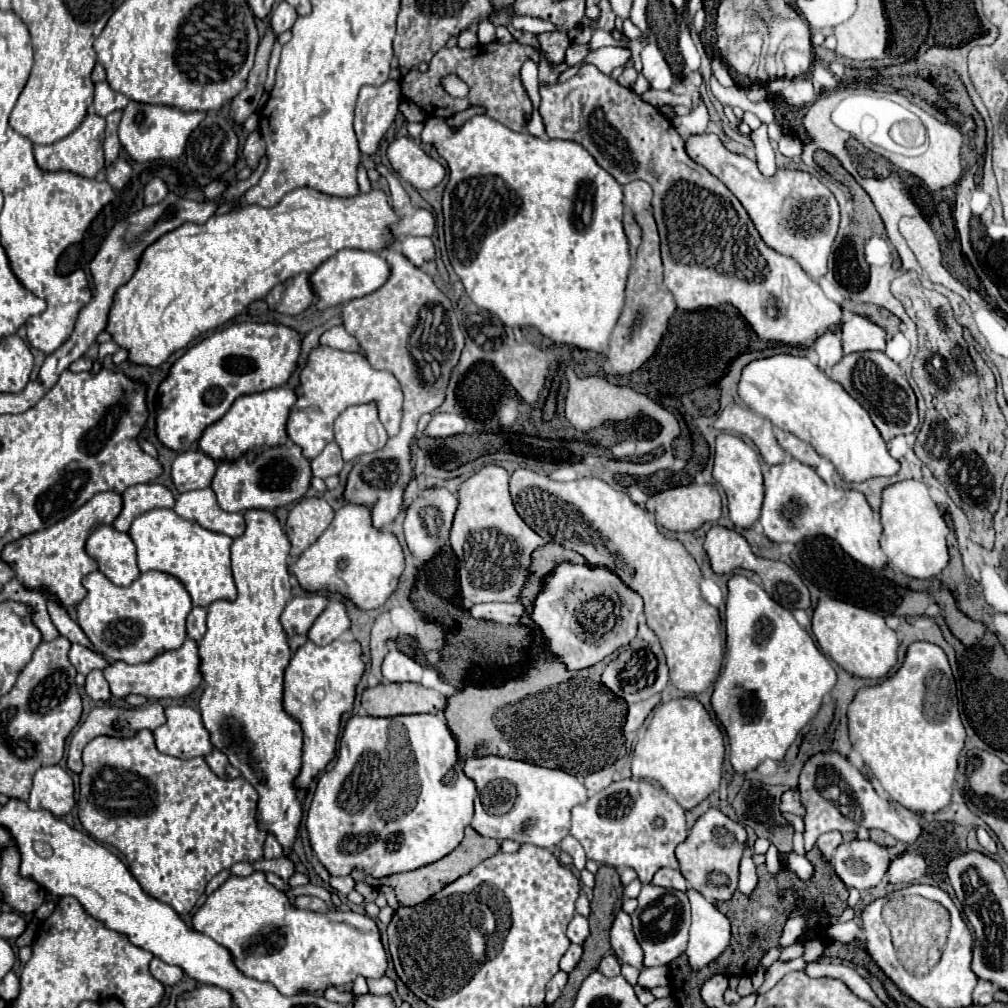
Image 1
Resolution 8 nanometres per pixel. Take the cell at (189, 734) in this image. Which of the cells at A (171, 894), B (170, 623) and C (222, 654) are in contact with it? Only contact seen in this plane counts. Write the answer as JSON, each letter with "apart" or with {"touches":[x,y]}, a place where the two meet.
{"A":{"touches":[170,754]},"B":"apart","C":{"touches":[205,728]}}

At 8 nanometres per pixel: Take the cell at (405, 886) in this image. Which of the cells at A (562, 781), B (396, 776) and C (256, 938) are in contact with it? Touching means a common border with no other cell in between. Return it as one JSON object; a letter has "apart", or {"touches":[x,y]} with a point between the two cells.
{"A":{"touches":[481,834]},"B":{"touches":[414,868]},"C":"apart"}

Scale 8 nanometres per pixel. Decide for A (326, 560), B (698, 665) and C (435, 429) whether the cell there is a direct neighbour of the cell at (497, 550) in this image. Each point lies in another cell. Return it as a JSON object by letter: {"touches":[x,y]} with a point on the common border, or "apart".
{"A":"apart","B":{"touches":[525,522]},"C":"apart"}

